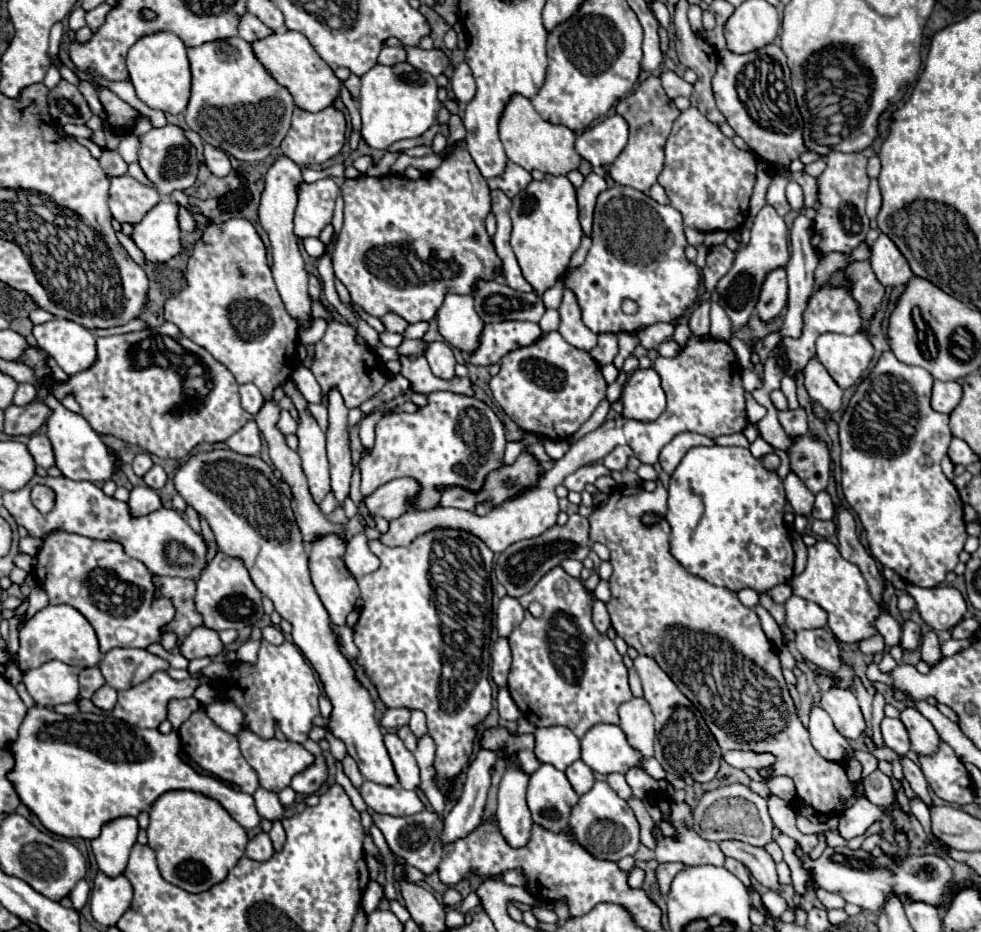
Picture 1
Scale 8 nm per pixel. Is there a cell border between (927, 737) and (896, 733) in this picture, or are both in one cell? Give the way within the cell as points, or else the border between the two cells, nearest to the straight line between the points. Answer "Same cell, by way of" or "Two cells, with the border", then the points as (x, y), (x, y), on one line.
Two cells, with the border (899, 718), (903, 722), (903, 725), (905, 725), (905, 727), (907, 728), (908, 736), (910, 737), (911, 750)

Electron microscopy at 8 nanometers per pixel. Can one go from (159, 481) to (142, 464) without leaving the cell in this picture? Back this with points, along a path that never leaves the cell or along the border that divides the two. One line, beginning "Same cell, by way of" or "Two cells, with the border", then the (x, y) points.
Two cells, with the border (143, 478), (145, 476), (145, 473), (147, 473), (147, 471), (149, 471), (149, 469), (151, 469), (151, 467), (153, 467), (154, 464)

